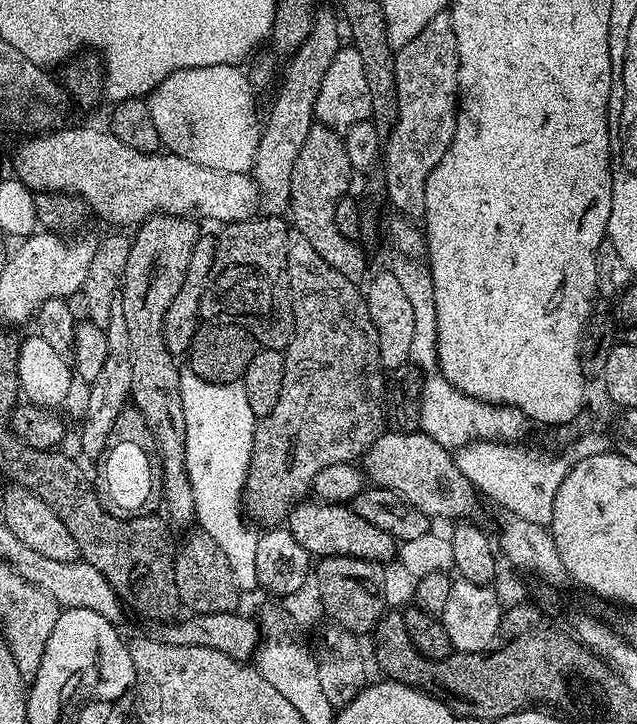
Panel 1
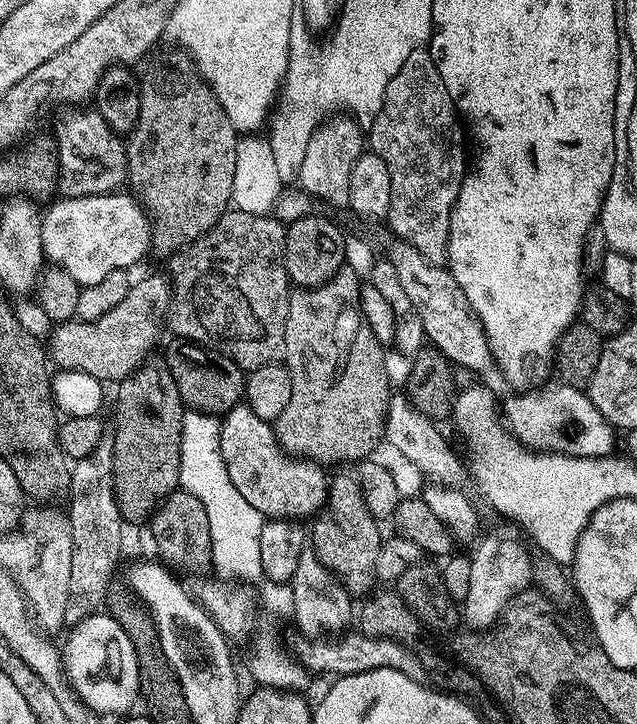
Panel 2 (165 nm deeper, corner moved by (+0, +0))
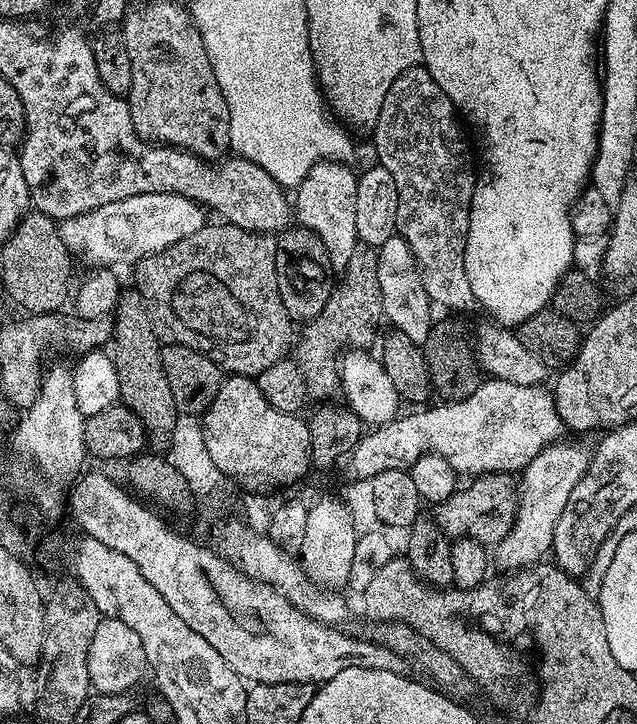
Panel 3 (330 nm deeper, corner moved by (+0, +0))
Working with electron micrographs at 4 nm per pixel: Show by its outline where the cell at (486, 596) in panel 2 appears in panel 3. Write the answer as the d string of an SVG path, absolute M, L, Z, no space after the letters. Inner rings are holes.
M557 442L543 448L518 476L518 495L516 497L516 517L514 526L502 542L495 545L494 560L504 570L527 568L537 563L540 556L552 546L552 534L562 510L566 510L566 502L570 498L570 490L578 486L582 474L586 474L590 452L580 444L564 444Z

